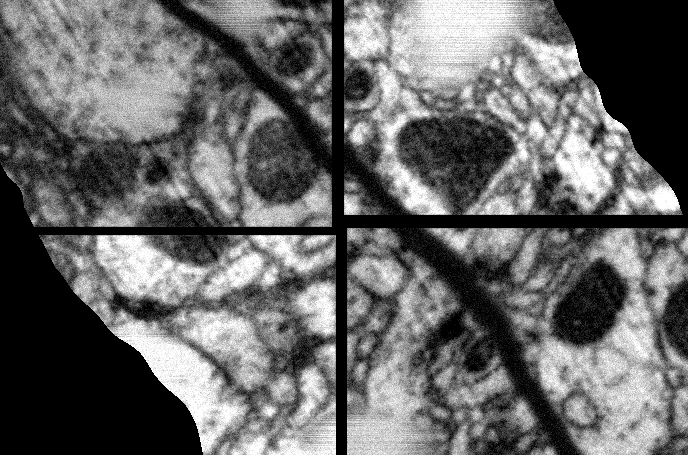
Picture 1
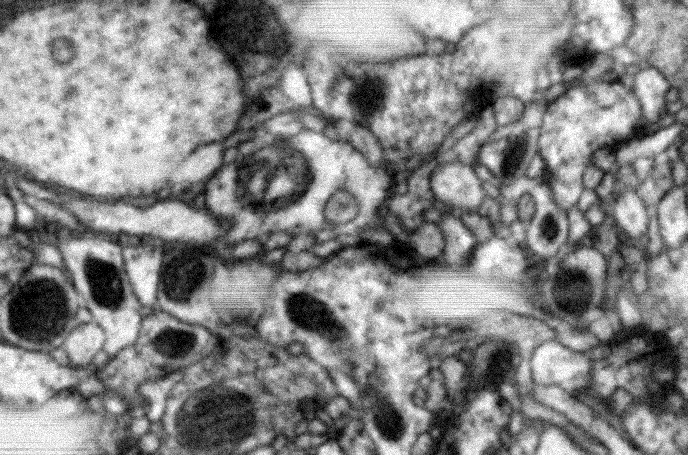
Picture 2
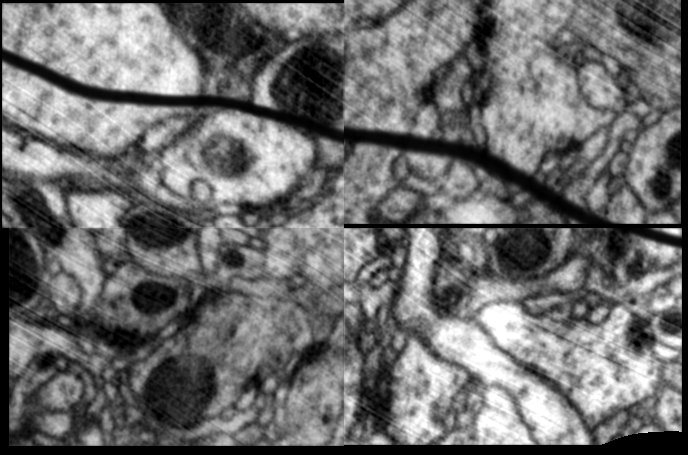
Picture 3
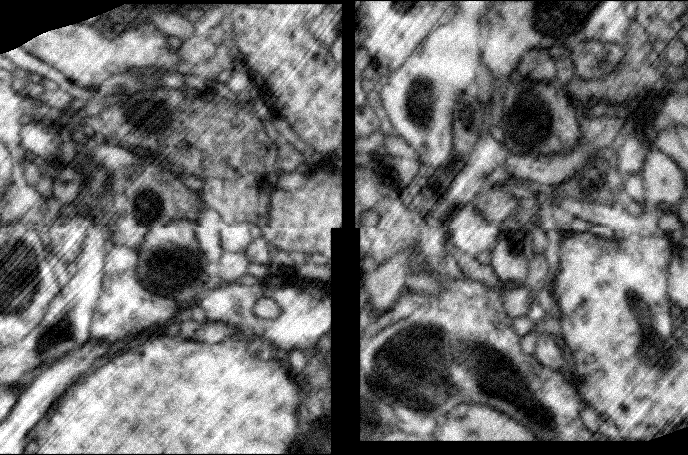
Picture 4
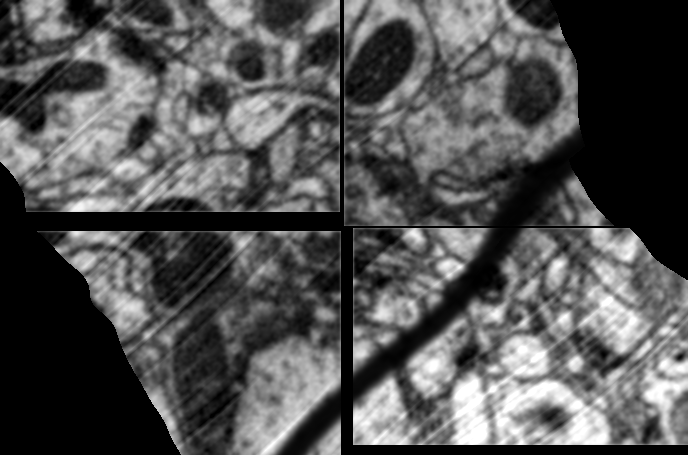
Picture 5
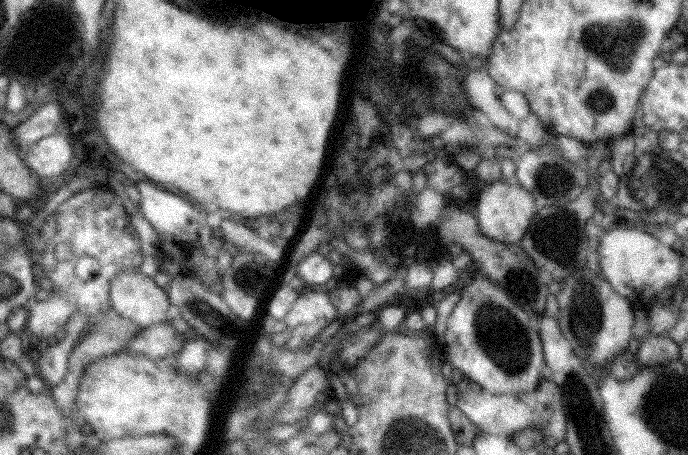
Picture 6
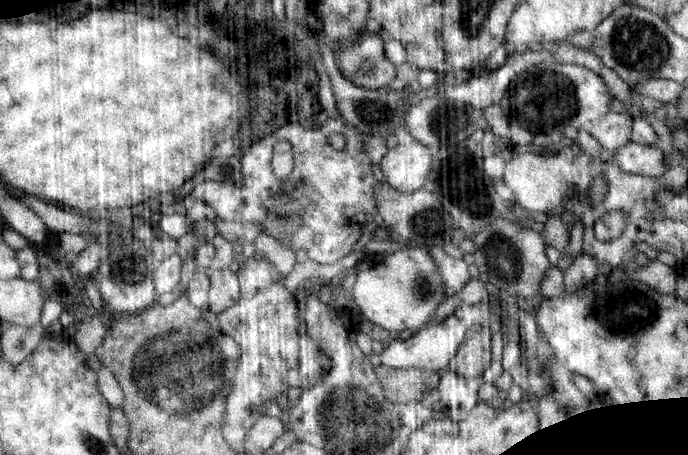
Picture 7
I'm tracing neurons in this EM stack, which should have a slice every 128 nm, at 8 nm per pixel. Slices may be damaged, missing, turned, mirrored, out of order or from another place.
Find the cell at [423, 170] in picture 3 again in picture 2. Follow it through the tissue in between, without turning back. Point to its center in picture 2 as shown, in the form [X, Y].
[455, 186]

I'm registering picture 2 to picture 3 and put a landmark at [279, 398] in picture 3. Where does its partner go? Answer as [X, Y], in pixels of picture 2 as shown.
[325, 434]

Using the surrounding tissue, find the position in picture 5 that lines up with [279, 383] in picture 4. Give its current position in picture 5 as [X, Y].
[298, 378]

